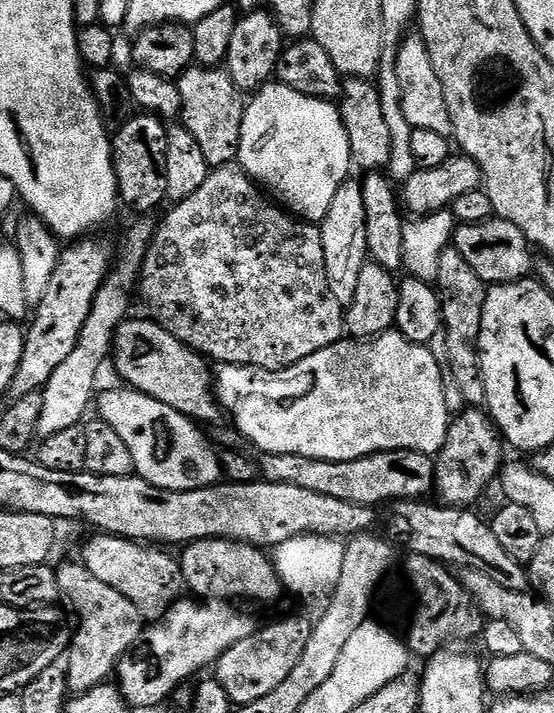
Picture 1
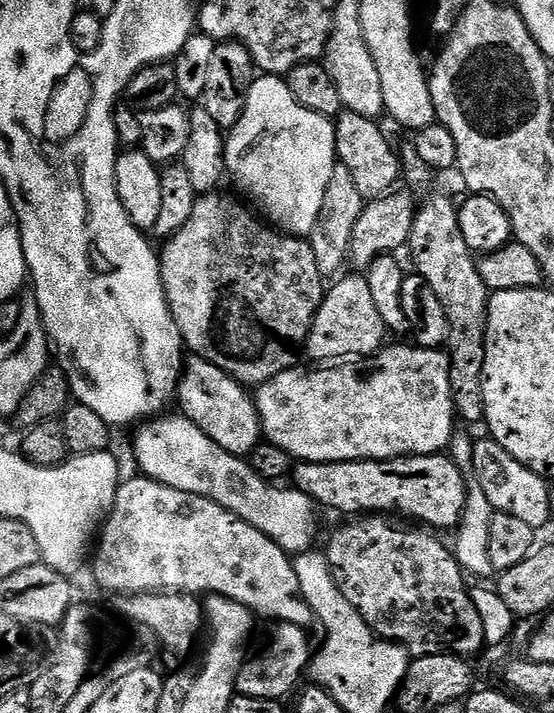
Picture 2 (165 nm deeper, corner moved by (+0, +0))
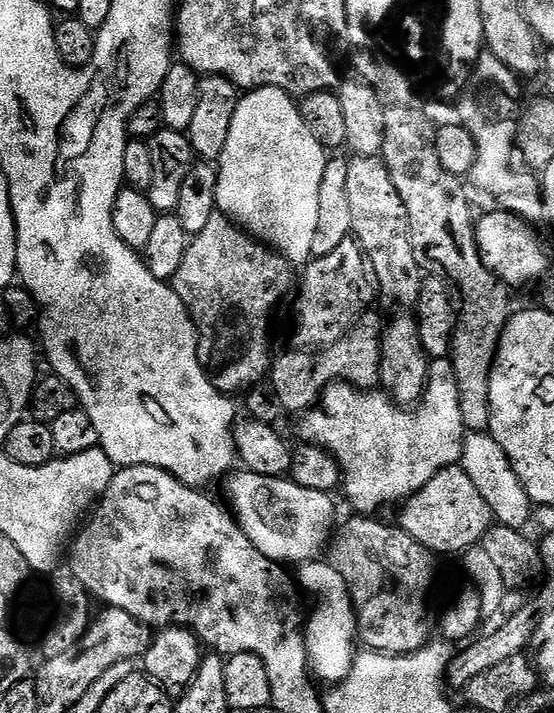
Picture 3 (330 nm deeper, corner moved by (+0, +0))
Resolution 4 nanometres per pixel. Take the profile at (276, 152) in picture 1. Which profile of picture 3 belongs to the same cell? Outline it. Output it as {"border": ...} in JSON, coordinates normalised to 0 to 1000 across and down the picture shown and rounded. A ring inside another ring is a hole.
{"border":[[[457,123],[446,132],[431,136],[422,154],[422,171],[415,171],[415,194],[408,194],[408,210],[401,210],[394,226],[397,248],[394,250],[390,290],[413,309],[431,314],[449,331],[468,337],[473,342],[482,342],[486,348],[518,362],[522,370],[529,373],[554,372],[565,363],[567,321],[574,317],[574,265],[581,261],[581,244],[588,238],[594,223],[594,215],[567,195],[567,188],[560,188],[552,171],[545,171],[545,160],[529,136],[500,123]]]}

